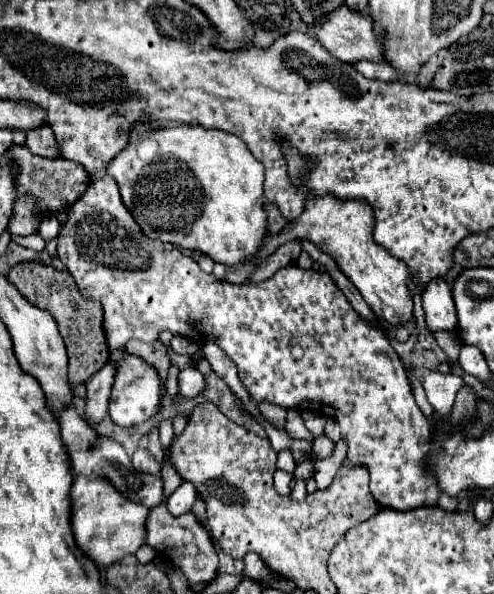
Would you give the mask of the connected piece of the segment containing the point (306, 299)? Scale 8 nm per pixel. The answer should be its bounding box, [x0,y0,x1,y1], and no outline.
[58,176,440,510]

